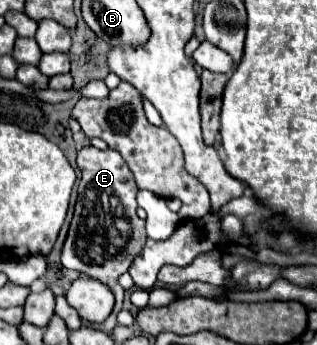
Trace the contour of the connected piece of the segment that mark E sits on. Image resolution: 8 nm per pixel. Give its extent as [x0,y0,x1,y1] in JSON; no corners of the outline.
[60,145,146,287]

